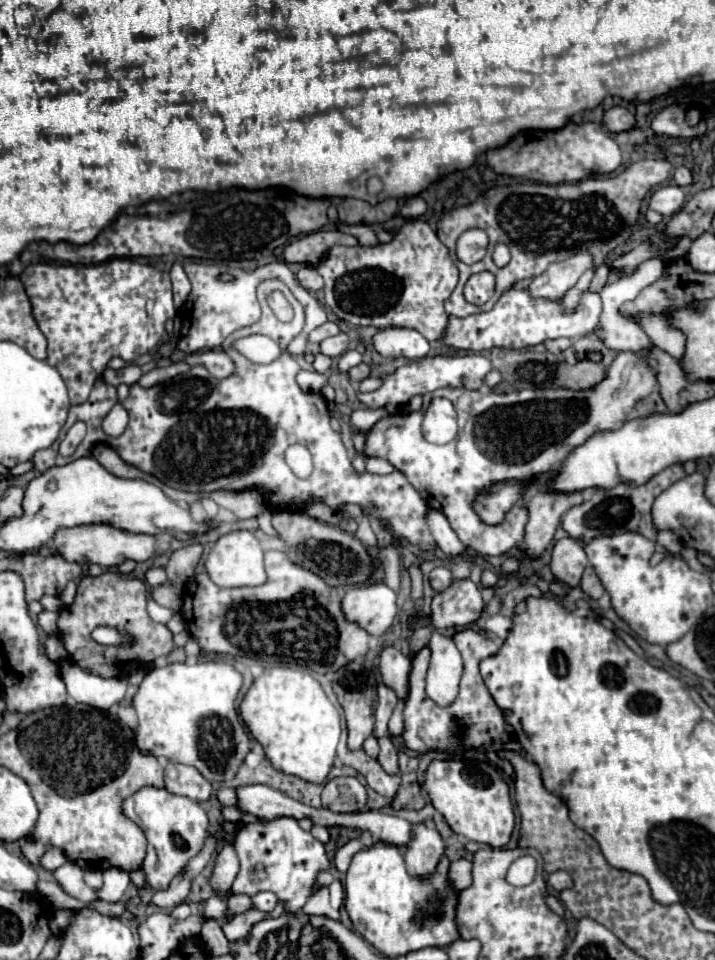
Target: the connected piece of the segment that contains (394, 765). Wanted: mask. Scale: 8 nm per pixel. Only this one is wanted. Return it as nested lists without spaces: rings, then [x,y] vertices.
[[[381,736],[381,738],[379,738],[379,748],[381,748],[381,752],[379,752],[377,760],[379,760],[381,768],[383,768],[387,774],[397,774],[397,772],[399,772],[397,748],[393,746],[391,738],[389,738],[389,736]]]

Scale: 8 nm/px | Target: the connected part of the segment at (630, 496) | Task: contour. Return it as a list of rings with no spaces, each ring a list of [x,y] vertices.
[[[673,464],[669,468],[665,468],[663,472],[659,472],[657,476],[653,476],[649,482],[645,482],[643,486],[627,486],[627,484],[617,484],[609,490],[605,488],[595,488],[593,496],[589,500],[585,500],[579,506],[573,506],[565,516],[563,516],[563,528],[569,532],[571,538],[575,540],[583,540],[589,542],[593,538],[599,536],[613,536],[613,534],[621,534],[621,532],[637,532],[643,534],[645,538],[653,540],[657,538],[657,528],[653,526],[653,516],[651,516],[651,506],[653,500],[665,492],[671,484],[675,484],[677,480],[685,478],[685,470],[681,464]]]

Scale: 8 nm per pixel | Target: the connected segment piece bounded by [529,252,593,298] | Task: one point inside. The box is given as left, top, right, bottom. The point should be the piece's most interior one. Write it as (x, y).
(560, 276)

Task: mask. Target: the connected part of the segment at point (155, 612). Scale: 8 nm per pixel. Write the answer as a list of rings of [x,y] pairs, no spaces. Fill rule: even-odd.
[[[149,600],[147,612],[149,612],[149,616],[151,616],[155,622],[159,622],[159,624],[167,624],[167,622],[177,614],[177,612],[175,612],[175,610],[171,610],[171,608],[159,606],[155,600]]]

